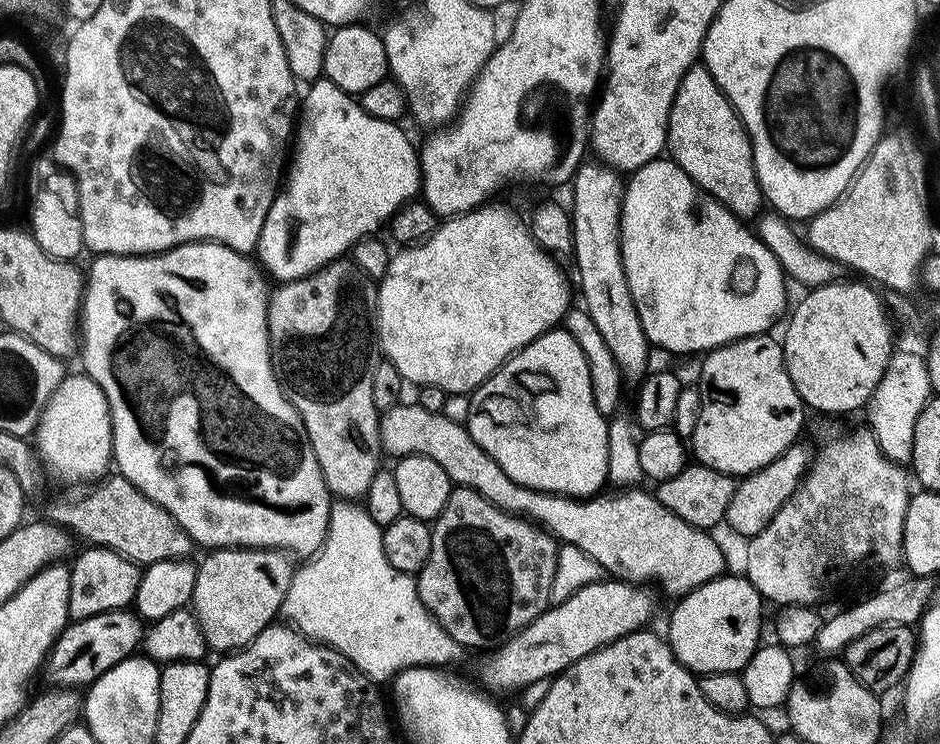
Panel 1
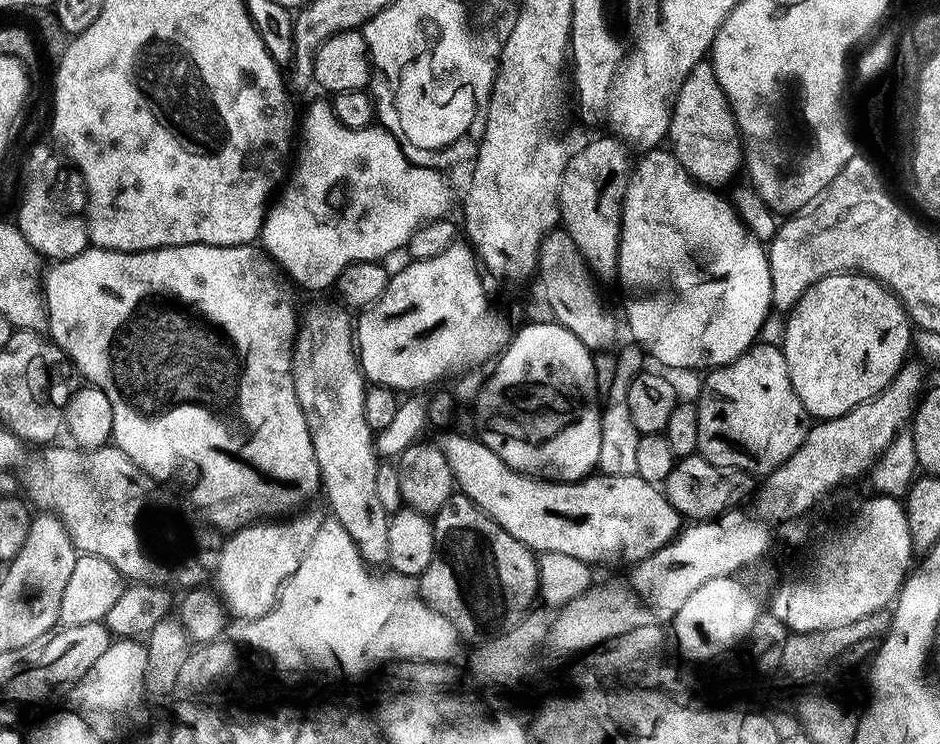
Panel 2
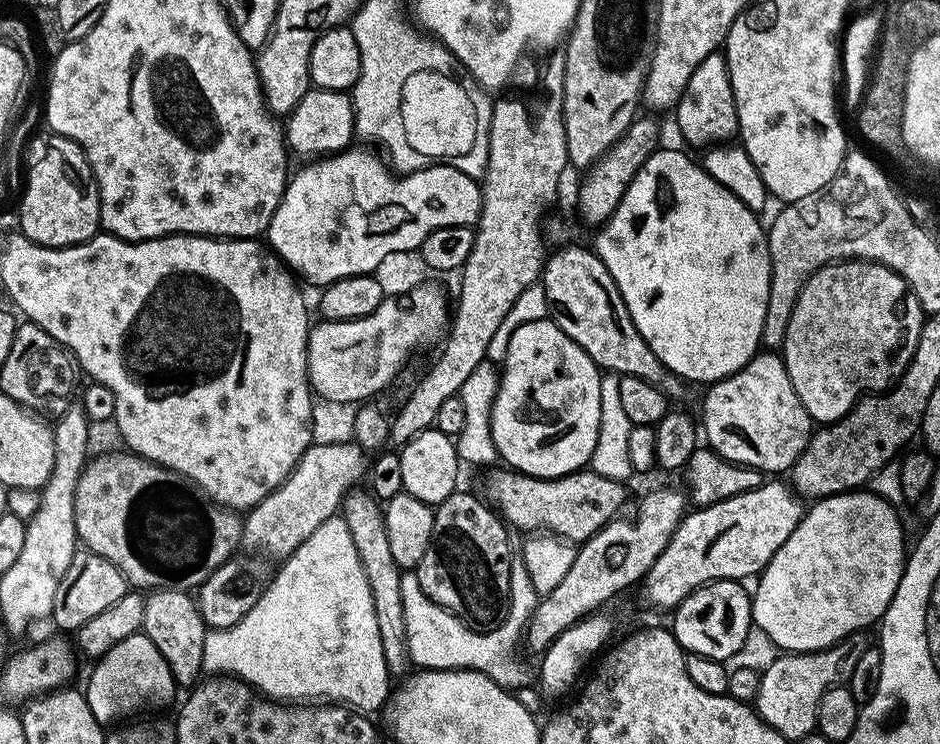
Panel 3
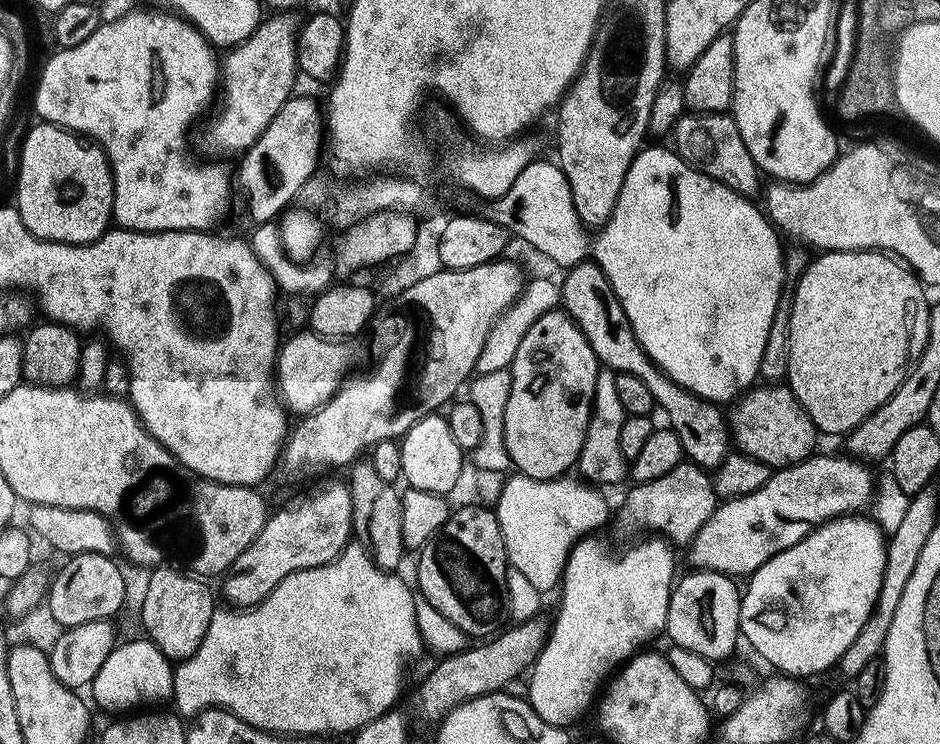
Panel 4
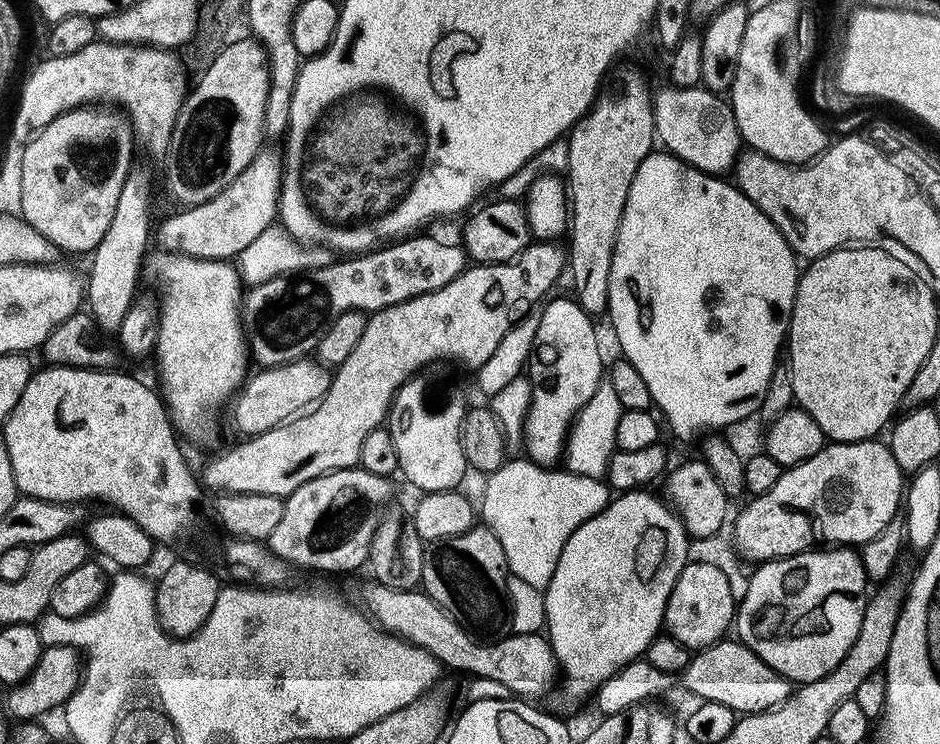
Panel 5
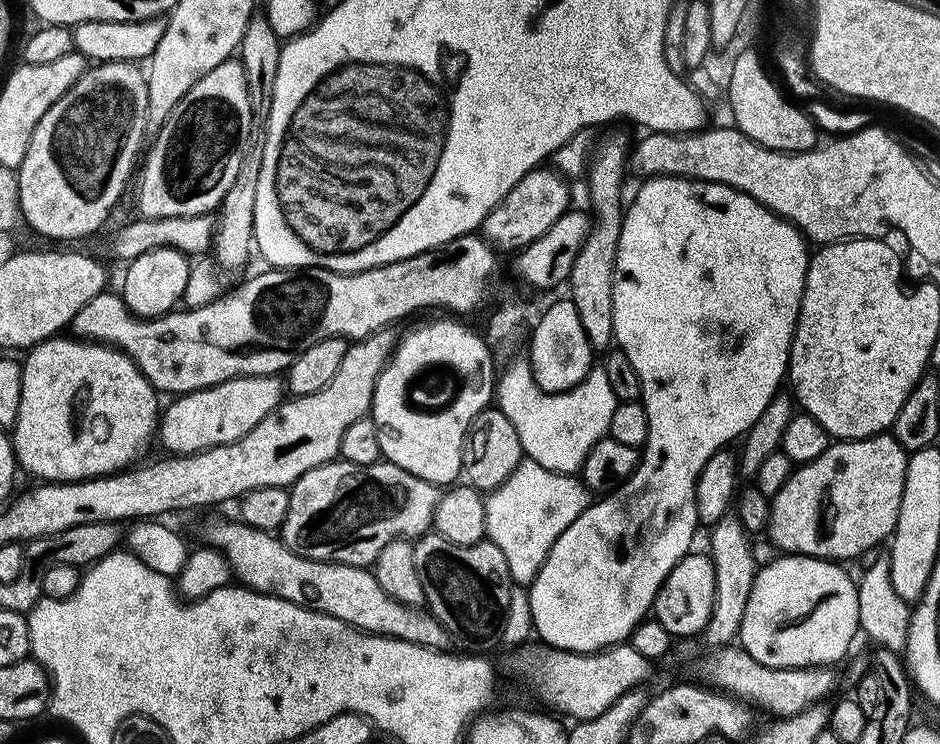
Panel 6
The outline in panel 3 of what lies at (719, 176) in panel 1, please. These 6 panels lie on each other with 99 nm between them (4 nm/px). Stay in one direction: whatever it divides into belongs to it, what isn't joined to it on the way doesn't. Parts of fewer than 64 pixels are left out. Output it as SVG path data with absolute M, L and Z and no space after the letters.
M719 51L711 52L690 74L690 82L686 82L686 90L674 109L676 124L680 132L692 144L703 146L720 146L737 135L736 103L734 90L728 73L728 61Z

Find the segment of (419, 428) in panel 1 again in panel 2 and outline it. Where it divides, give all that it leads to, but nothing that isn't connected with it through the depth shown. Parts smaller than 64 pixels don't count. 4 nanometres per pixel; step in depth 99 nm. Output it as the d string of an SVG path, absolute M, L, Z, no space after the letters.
M475 435L452 436L448 441L443 441L442 447L444 449L446 462L452 471L452 479L455 487L459 489L463 495L472 499L472 501L476 503L490 519L494 522L498 522L498 526L502 526L502 530L506 530L506 534L518 538L518 542L522 542L525 546L532 549L533 553L543 554L545 552L553 552L554 554L570 554L570 558L578 558L583 564L589 566L595 566L599 560L612 560L615 556L620 560L635 562L638 560L645 560L650 554L654 554L654 550L662 550L662 546L666 546L680 533L682 518L678 514L678 510L674 510L674 506L670 506L670 502L666 499L663 491L661 491L657 485L646 482L641 476L606 476L603 474L589 474L577 481L558 480L555 478L537 478L535 475L519 472L517 468L512 468L506 462L502 462L502 458L498 458L498 454L494 454L494 450L490 450L490 446L486 446Z

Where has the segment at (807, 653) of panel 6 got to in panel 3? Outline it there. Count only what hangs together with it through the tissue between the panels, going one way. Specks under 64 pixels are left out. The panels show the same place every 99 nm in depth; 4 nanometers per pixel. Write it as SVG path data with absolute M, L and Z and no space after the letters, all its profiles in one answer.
M853 490L851 492L839 492L836 496L826 496L815 501L813 508L805 511L804 517L794 526L794 534L782 542L782 546L770 558L770 562L760 573L755 581L756 592L751 593L752 623L758 629L764 631L764 636L772 644L780 647L781 653L790 652L820 652L823 648L831 648L842 638L846 638L851 632L871 629L877 622L884 619L884 612L890 606L894 594L898 590L898 582L904 577L904 565L906 563L906 548L904 552L904 528L900 525L900 516L895 507L876 496L871 490Z

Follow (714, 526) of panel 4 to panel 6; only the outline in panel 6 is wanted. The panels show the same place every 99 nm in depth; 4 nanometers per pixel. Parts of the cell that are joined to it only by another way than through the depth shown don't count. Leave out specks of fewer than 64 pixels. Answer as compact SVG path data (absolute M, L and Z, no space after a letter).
M881 434L879 436L867 436L864 440L836 440L829 443L827 450L822 454L818 454L818 458L814 458L810 462L799 465L786 482L786 486L782 486L782 490L778 490L776 496L770 500L770 533L772 532L772 540L780 547L779 551L784 554L795 554L797 556L817 556L819 560L831 560L833 562L848 562L844 560L854 561L860 558L864 552L872 549L879 549L880 543L887 541L892 533L896 530L898 522L898 510L902 506L902 490L906 482L906 466L908 465L909 453L905 452L904 447L891 436L891 434Z

